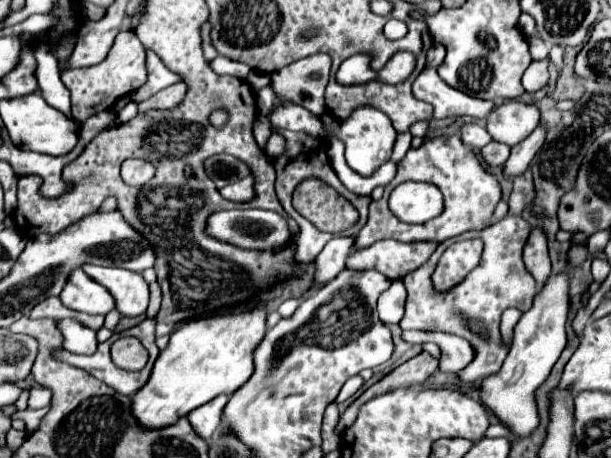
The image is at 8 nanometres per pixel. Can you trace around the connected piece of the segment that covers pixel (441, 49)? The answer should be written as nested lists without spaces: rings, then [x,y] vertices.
[[[438,44],[433,46],[427,53],[426,65],[428,67],[438,67],[446,55],[446,49],[444,46]]]

